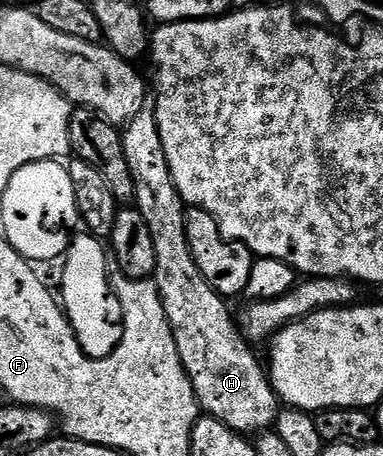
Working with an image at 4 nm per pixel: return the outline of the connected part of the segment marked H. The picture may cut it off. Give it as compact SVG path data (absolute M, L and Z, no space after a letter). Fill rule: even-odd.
M153 110L141 111L132 122L127 123L122 131L124 157L128 157L128 170L134 182L133 206L148 221L148 229L152 232L152 245L156 245L156 269L152 276L153 283L159 289L160 301L164 305L164 313L168 317L168 325L176 337L176 349L180 353L180 361L190 378L192 389L198 398L199 408L216 421L224 421L228 429L240 435L257 437L273 428L280 410L280 400L270 383L267 368L254 356L255 348L242 336L235 316L230 316L230 307L223 296L217 295L204 281L204 273L196 265L192 257L192 249L188 249L186 236L187 203L180 197L176 185L172 181L172 173L168 169L168 157L164 157L164 141L160 141L160 129L154 120Z

